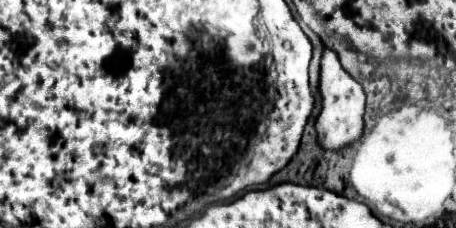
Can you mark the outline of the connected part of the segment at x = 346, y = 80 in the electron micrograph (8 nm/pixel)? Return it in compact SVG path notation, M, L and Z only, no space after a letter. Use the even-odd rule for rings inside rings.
M324 48L324 56L322 56L322 68L320 68L320 92L322 92L322 112L316 120L316 130L320 134L320 142L324 142L326 136L336 136L340 130L340 148L348 146L350 142L358 140L362 136L364 130L364 102L366 102L366 94L362 90L362 86L342 68L338 56Z

